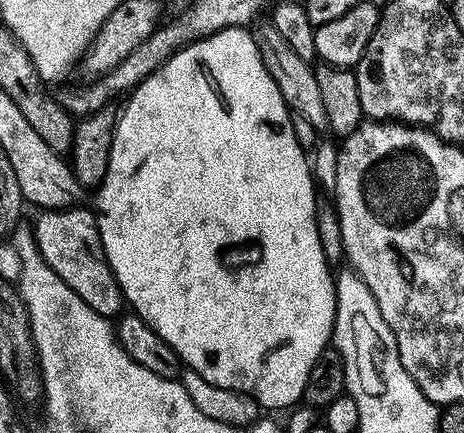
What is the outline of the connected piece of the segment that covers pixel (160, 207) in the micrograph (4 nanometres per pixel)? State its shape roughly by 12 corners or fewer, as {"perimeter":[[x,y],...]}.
{"perimeter":[[254,32],[175,51],[96,189],[125,303],[259,409],[334,335]]}

